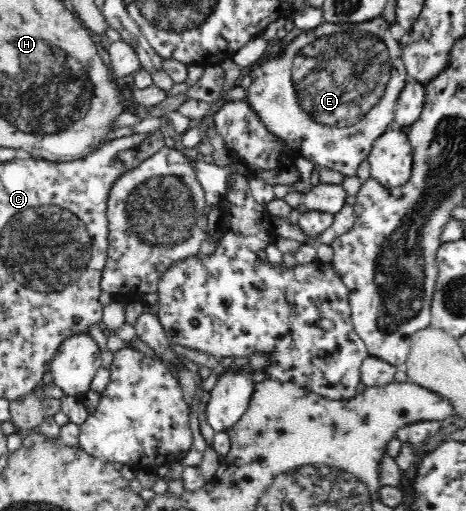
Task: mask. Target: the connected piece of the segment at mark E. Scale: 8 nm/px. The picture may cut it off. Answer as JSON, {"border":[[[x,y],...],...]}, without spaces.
{"border":[[[382,16],[371,21],[357,23],[323,22],[312,30],[302,31],[291,42],[285,43],[284,48],[280,48],[277,54],[269,54],[245,72],[245,102],[248,102],[249,107],[256,112],[256,117],[260,119],[260,123],[268,129],[268,132],[282,138],[285,144],[288,144],[302,158],[310,160],[315,166],[337,170],[344,177],[357,176],[360,162],[369,155],[374,141],[389,129],[390,123],[394,120],[396,101],[406,86],[406,82],[409,81],[405,64],[401,58],[400,41],[392,37],[390,27]]]}

